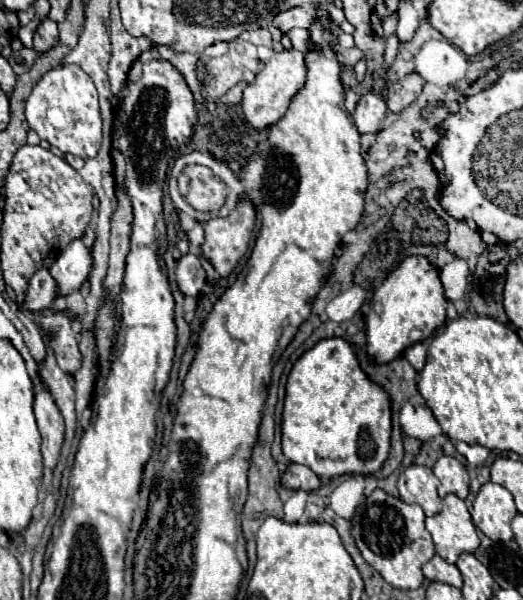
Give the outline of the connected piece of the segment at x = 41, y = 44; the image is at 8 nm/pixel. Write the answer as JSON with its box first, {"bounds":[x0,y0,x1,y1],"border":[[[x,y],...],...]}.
{"bounds":[34,17,58,55],"border":[[[48,17],[44,21],[40,21],[40,29],[36,31],[36,41],[34,41],[34,51],[38,55],[44,55],[46,51],[58,47],[58,25],[54,21],[48,21]]]}

